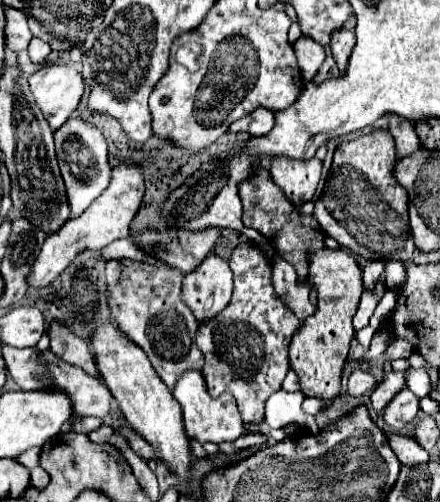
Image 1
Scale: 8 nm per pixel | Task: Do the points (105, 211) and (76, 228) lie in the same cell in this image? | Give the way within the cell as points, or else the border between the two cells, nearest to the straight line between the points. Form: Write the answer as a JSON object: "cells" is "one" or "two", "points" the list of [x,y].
{"cells":"one","points":[[92,224]]}

